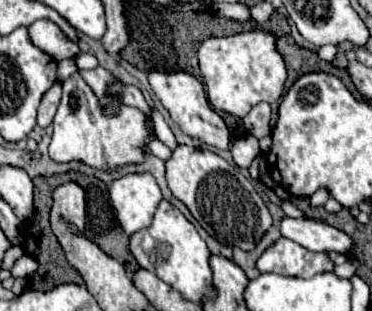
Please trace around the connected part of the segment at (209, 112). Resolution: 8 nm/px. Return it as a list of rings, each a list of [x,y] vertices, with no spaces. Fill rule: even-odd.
[[[152,71],[148,75],[150,85],[158,97],[158,101],[170,111],[172,119],[180,125],[180,129],[192,137],[192,139],[200,139],[216,149],[230,149],[230,131],[226,127],[226,123],[222,121],[222,117],[218,113],[214,113],[212,105],[206,99],[206,91],[204,85],[190,73],[162,73],[162,71]]]

